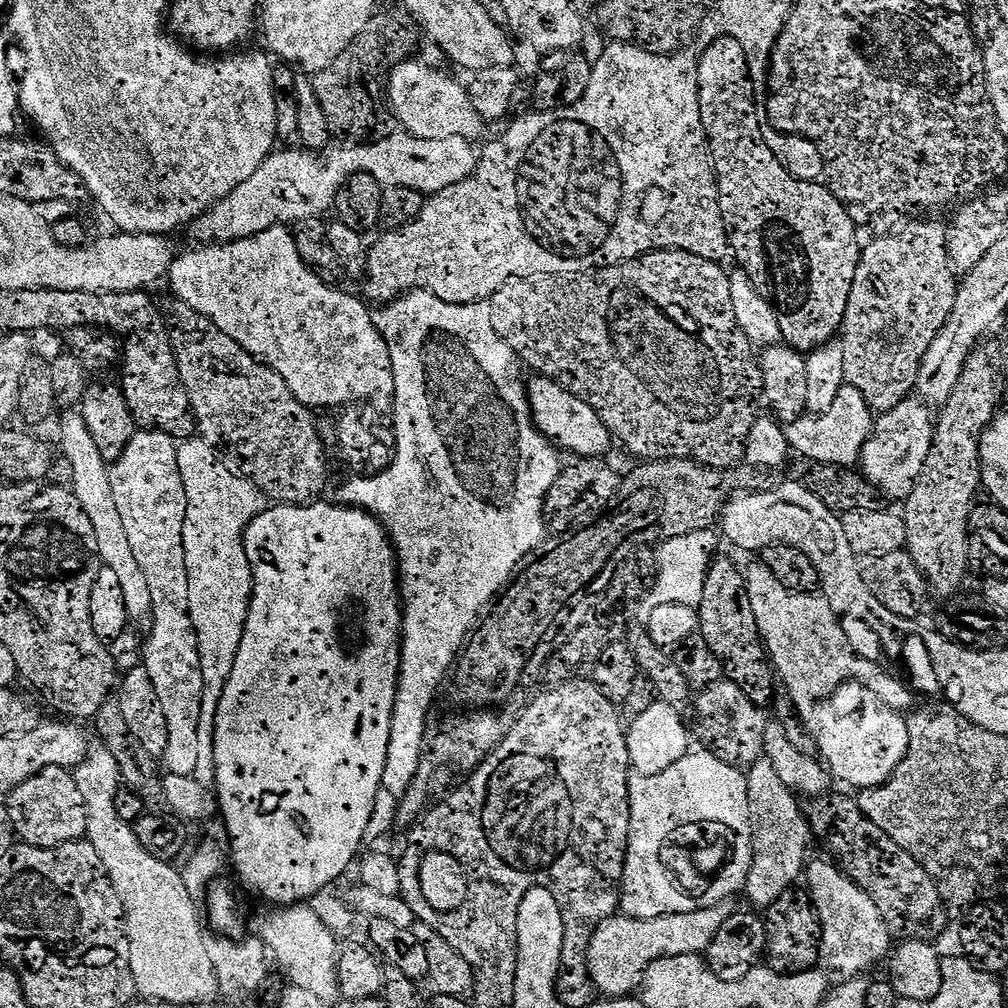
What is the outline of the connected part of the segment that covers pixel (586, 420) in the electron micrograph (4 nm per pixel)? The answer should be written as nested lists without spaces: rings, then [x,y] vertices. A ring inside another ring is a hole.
[[[539,374],[527,381],[528,404],[532,407],[532,421],[542,435],[548,437],[557,449],[565,453],[577,452],[580,458],[600,458],[603,452],[613,447],[614,437],[602,422],[602,418],[582,398],[578,398],[568,388],[563,388],[557,380]]]

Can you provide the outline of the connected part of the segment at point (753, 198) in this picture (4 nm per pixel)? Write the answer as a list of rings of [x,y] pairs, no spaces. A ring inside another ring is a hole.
[[[726,37],[706,50],[699,64],[699,90],[703,126],[708,134],[709,151],[719,186],[720,209],[724,215],[724,223],[728,225],[731,243],[735,251],[736,248],[740,251],[744,272],[752,276],[751,286],[772,304],[778,303],[780,284],[774,256],[780,258],[778,252],[784,248],[782,258],[792,260],[792,272],[798,274],[798,280],[804,280],[804,296],[802,318],[780,318],[783,337],[789,345],[804,354],[831,344],[843,329],[862,253],[862,243],[860,244],[860,236],[856,233],[856,224],[852,221],[853,213],[849,205],[839,200],[832,193],[832,189],[823,183],[799,180],[791,176],[769,148],[767,141],[763,138],[761,140],[762,114],[761,111],[759,114],[754,98],[756,89],[750,76],[746,52],[738,40]],[[790,252],[794,254],[794,258],[788,258]]]

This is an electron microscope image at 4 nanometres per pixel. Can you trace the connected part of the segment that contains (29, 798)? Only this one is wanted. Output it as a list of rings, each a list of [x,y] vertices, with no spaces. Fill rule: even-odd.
[[[46,768],[23,781],[6,796],[8,820],[23,843],[35,848],[56,848],[87,837],[87,812],[73,773],[66,768]]]

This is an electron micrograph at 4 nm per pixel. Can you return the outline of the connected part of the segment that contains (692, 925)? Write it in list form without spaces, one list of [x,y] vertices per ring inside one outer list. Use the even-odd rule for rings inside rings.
[[[732,897],[714,907],[700,908],[692,913],[656,919],[636,919],[617,914],[603,920],[593,929],[585,953],[589,981],[600,994],[610,996],[612,1000],[633,995],[633,991],[643,985],[649,970],[660,959],[705,953],[727,919],[742,910],[740,902],[737,897]]]

